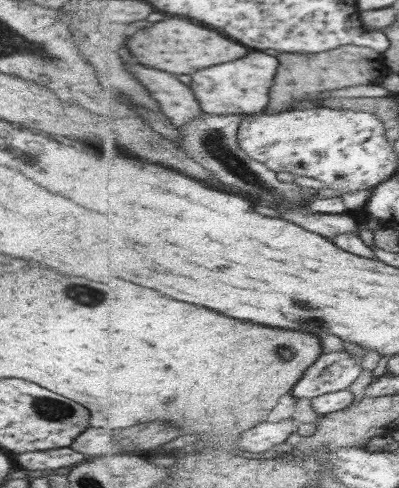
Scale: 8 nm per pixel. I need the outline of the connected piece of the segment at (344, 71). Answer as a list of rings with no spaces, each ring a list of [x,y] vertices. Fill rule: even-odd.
[[[343,46],[333,52],[325,52],[325,54],[281,54],[279,58],[283,64],[281,64],[281,74],[277,76],[277,82],[281,82],[281,86],[277,84],[273,88],[273,102],[269,108],[273,112],[285,112],[285,110],[297,108],[297,104],[301,104],[301,102],[319,100],[319,94],[331,92],[331,90],[375,84],[379,77],[377,71],[379,55],[380,53],[374,49],[355,48],[355,46]],[[283,78],[289,80],[289,82],[285,82],[285,86],[283,86]]]

